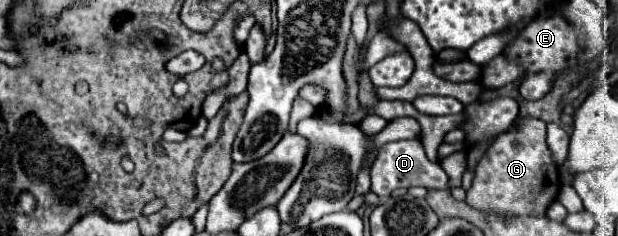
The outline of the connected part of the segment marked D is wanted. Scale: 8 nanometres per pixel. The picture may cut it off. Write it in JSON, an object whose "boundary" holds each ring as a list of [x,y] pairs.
{"boundary":[[[398,140],[398,142],[388,142],[380,148],[380,154],[376,162],[372,164],[372,192],[380,198],[388,198],[392,190],[396,188],[410,188],[410,186],[424,186],[424,188],[440,188],[440,190],[450,190],[450,178],[448,174],[440,168],[440,164],[434,164],[426,158],[424,144],[422,140]]]}

